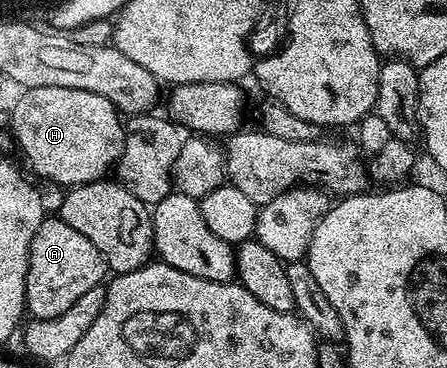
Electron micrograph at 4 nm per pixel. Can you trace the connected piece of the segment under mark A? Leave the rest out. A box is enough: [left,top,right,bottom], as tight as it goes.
[25,216,107,321]

